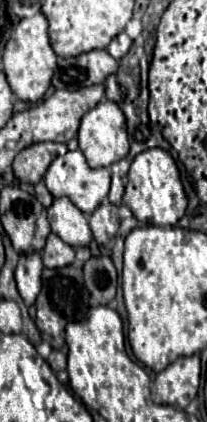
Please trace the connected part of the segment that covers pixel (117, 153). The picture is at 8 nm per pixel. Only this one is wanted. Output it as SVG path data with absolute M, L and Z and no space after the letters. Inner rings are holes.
M101 101L97 107L87 111L81 119L77 141L81 141L81 153L85 155L89 167L99 169L117 163L119 159L127 157L129 153L129 139L127 139L127 125L125 115L113 101Z

